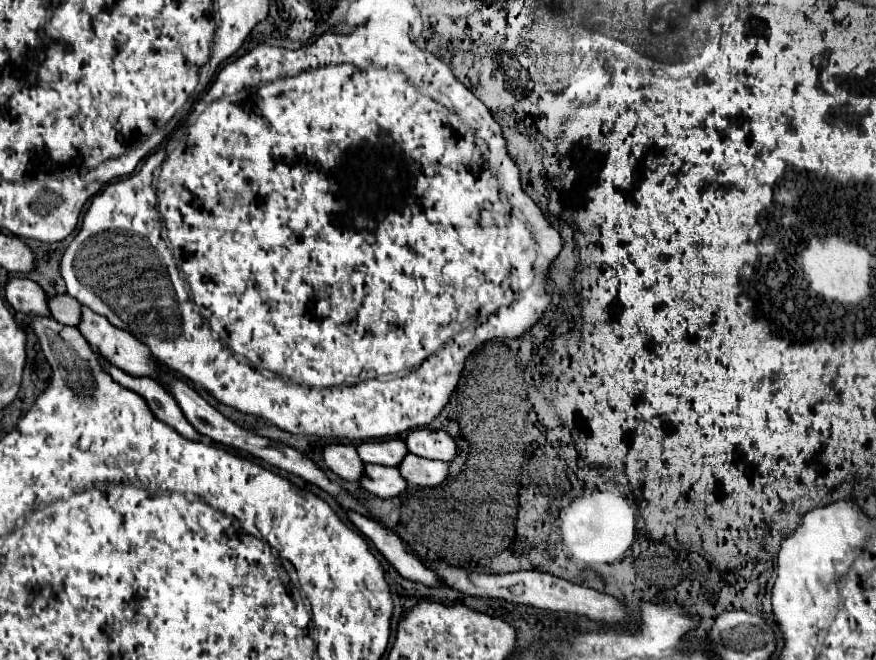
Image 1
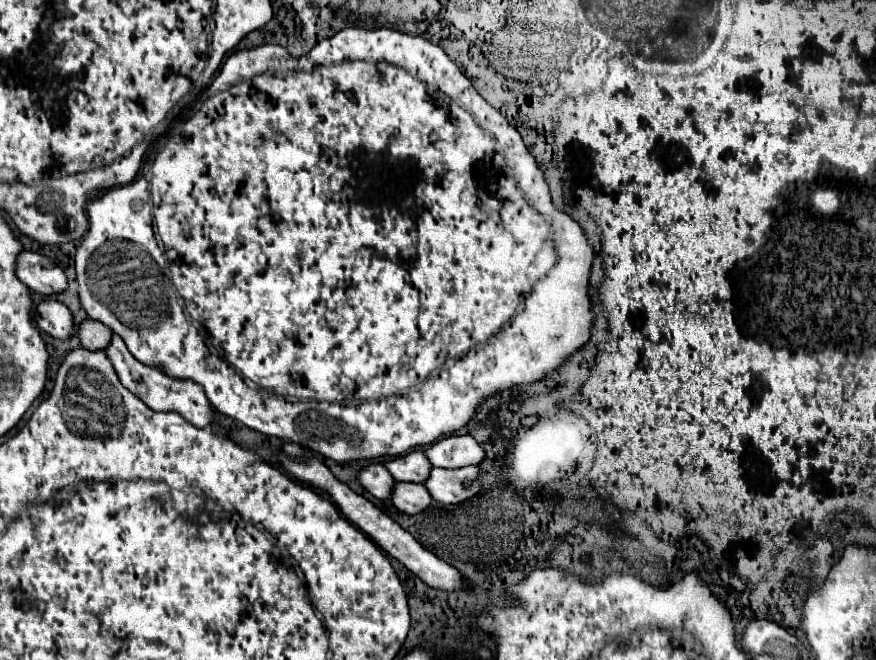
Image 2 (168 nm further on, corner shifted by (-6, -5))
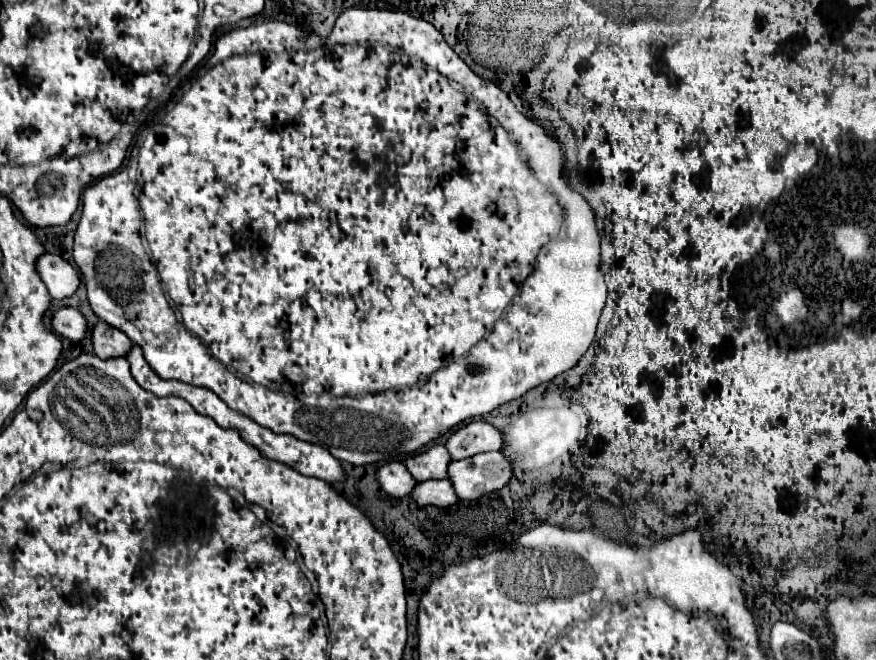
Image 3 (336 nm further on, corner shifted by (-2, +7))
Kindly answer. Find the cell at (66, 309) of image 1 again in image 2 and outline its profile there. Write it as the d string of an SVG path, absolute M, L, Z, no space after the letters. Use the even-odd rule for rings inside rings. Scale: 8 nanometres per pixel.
M89 318L79 324L77 336L81 340L81 346L85 346L89 350L103 350L111 340L109 328L105 328L105 324L97 324L97 320L89 320Z

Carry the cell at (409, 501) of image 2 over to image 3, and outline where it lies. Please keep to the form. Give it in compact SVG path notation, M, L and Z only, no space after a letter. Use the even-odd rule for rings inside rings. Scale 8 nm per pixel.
M427 480L427 482L419 482L411 494L417 504L425 506L439 506L439 508L449 508L459 504L459 496L455 496L451 480Z

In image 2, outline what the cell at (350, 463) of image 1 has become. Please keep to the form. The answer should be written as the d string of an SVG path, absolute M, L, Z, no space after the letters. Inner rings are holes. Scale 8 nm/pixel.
M367 464L365 468L359 470L357 480L367 492L371 492L375 498L381 498L381 500L389 498L391 488L395 484L393 476L387 472L383 464Z

